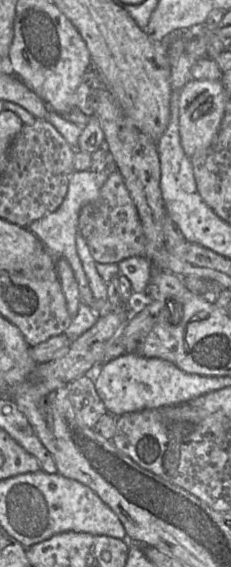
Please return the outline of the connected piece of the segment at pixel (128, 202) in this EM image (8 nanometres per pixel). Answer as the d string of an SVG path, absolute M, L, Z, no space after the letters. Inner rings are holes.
M115 169L102 186L98 198L93 202L89 216L89 236L86 239L90 254L97 263L119 263L129 257L146 258L146 238L136 206L126 188L119 170Z

